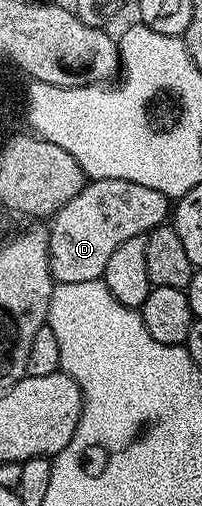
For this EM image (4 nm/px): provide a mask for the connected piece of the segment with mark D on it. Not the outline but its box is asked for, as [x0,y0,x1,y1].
[48,179,172,284]

